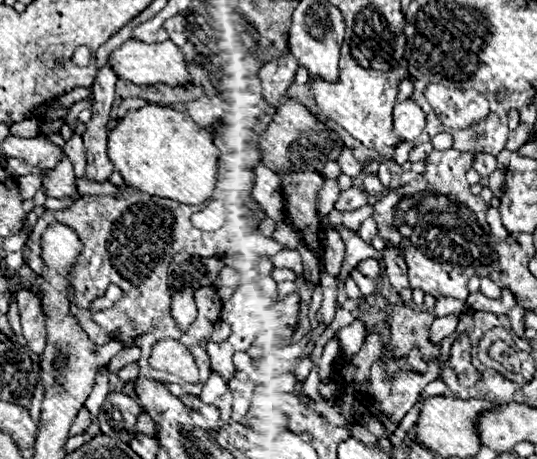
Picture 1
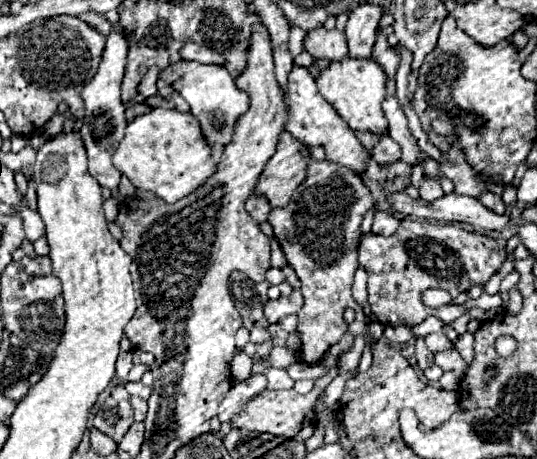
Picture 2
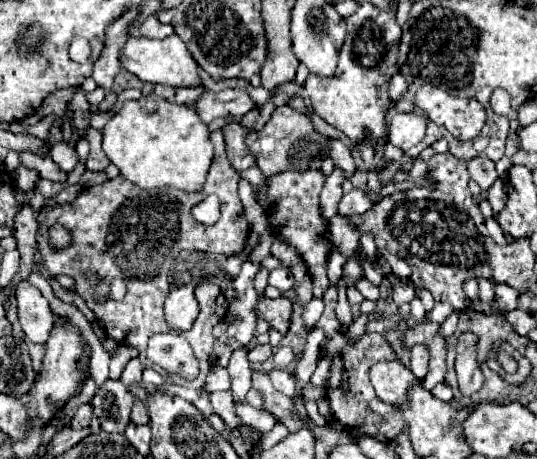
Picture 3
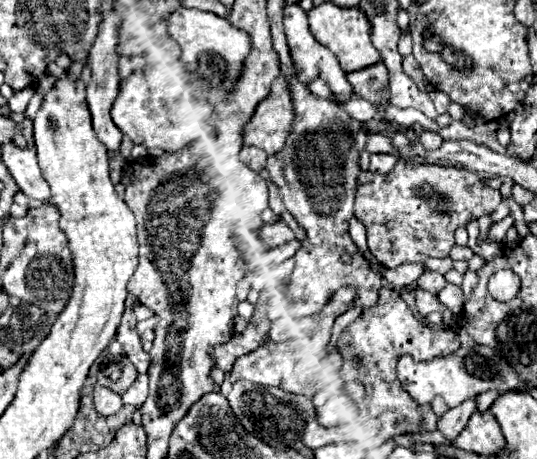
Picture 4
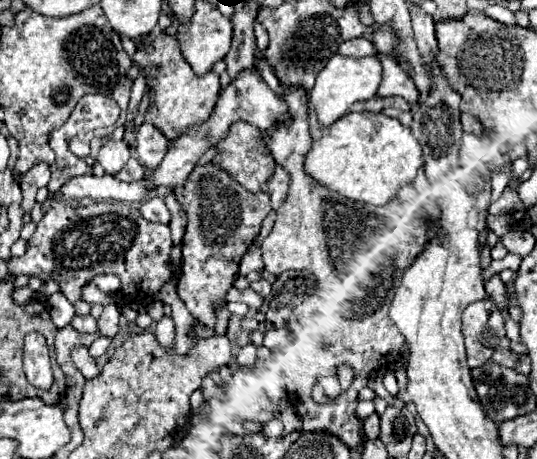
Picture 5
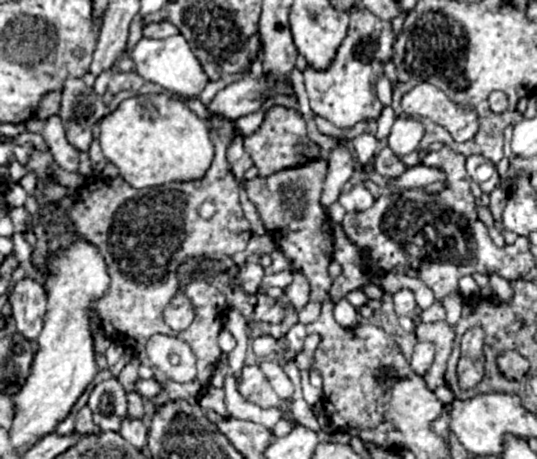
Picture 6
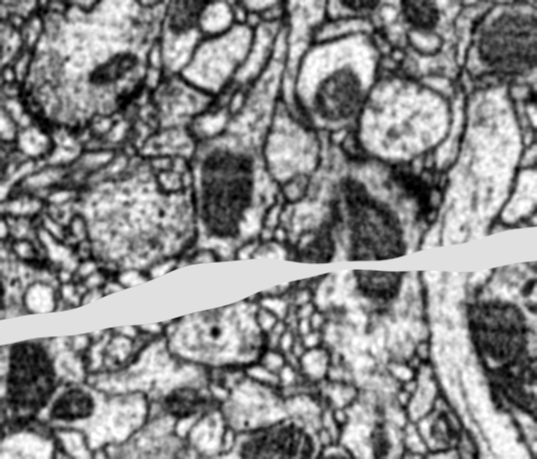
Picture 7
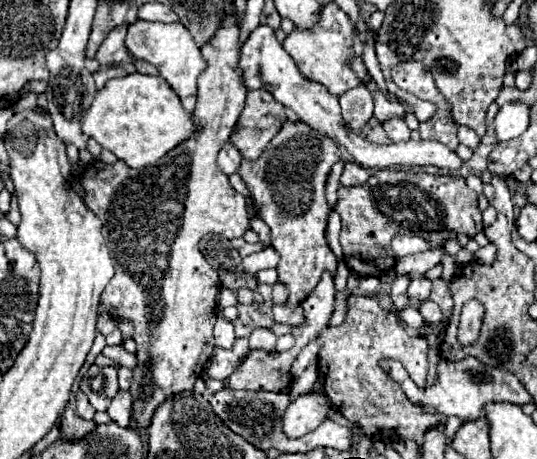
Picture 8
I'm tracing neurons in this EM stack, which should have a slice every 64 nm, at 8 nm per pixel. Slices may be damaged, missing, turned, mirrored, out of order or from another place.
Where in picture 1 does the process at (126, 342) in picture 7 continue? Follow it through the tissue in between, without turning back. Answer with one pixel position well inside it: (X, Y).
(396, 266)

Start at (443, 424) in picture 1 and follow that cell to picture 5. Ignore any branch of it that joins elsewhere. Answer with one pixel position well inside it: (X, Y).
(140, 404)

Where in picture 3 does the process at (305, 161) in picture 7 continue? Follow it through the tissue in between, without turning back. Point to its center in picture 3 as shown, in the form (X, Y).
(288, 142)

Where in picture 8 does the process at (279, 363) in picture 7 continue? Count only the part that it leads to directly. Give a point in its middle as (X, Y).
(263, 339)

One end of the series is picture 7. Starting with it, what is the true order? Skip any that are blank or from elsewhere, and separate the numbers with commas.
7, 4, 2, 8, 5, 6, 3, 1

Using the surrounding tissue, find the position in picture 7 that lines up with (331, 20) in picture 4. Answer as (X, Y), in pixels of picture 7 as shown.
(226, 42)

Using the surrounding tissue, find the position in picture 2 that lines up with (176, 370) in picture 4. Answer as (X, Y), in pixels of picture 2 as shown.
(170, 414)

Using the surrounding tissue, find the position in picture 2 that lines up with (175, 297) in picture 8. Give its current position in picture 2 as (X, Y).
(198, 337)

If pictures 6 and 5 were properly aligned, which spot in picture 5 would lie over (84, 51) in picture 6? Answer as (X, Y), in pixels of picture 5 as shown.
(434, 71)

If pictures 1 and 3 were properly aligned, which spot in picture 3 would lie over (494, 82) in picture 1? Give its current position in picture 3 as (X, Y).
(494, 88)

